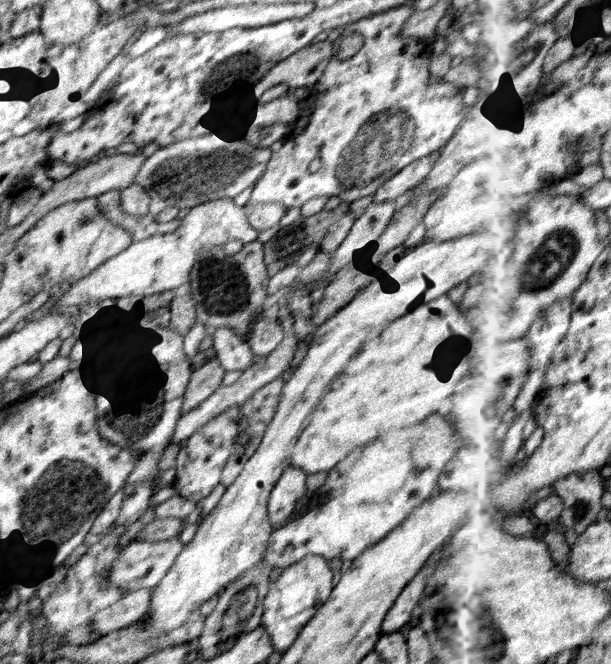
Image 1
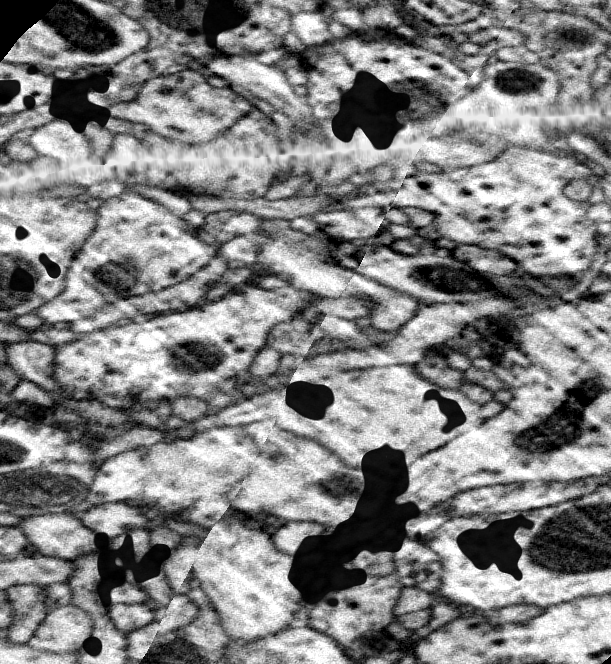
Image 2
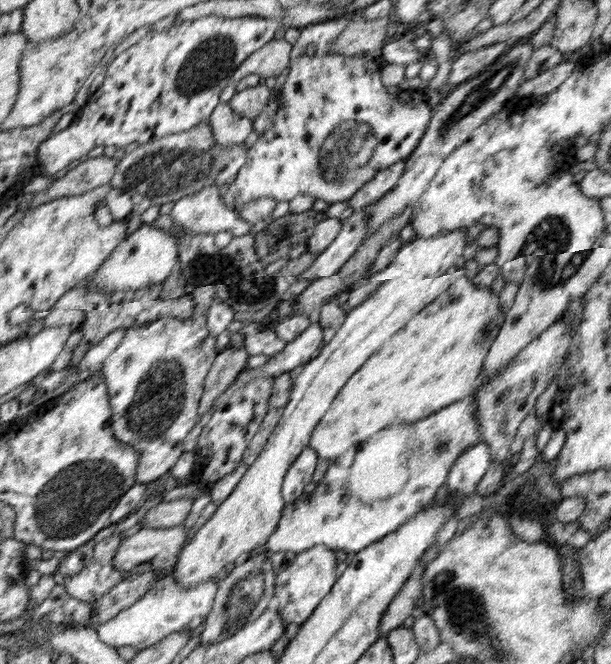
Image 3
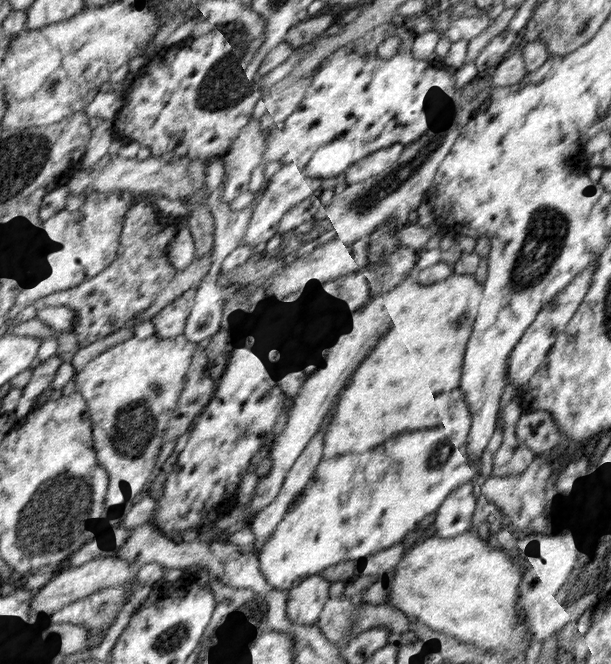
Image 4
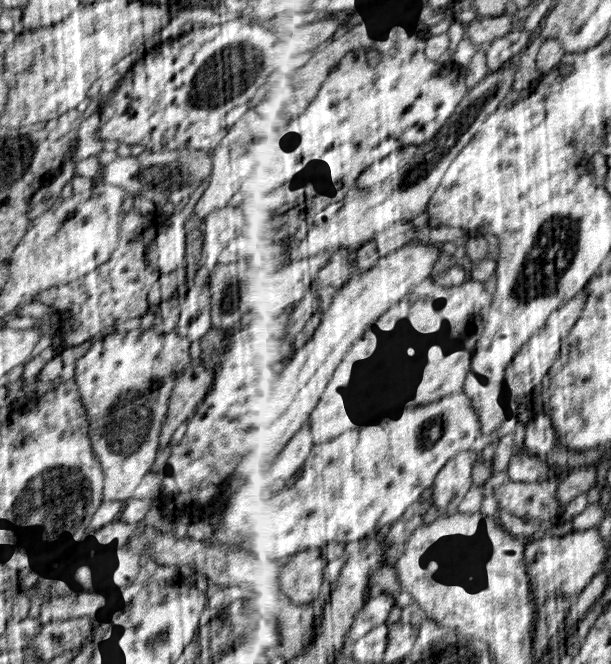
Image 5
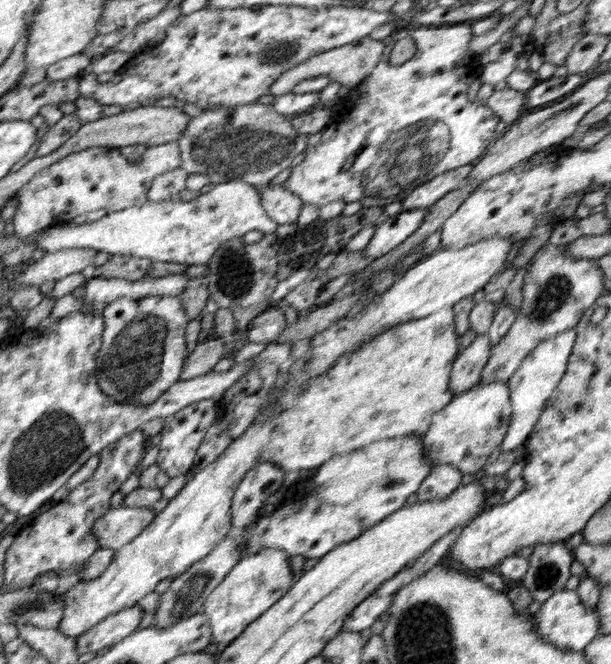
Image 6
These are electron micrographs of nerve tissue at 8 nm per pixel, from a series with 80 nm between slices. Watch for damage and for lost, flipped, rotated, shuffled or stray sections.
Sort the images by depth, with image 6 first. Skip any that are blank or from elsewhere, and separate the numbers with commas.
6, 1, 3, 5, 4, 2

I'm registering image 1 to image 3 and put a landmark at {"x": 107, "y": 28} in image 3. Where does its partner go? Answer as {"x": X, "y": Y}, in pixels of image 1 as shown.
{"x": 122, "y": 29}

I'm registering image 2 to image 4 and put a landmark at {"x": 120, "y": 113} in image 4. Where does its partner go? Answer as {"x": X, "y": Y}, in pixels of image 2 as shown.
{"x": 316, "y": 46}

